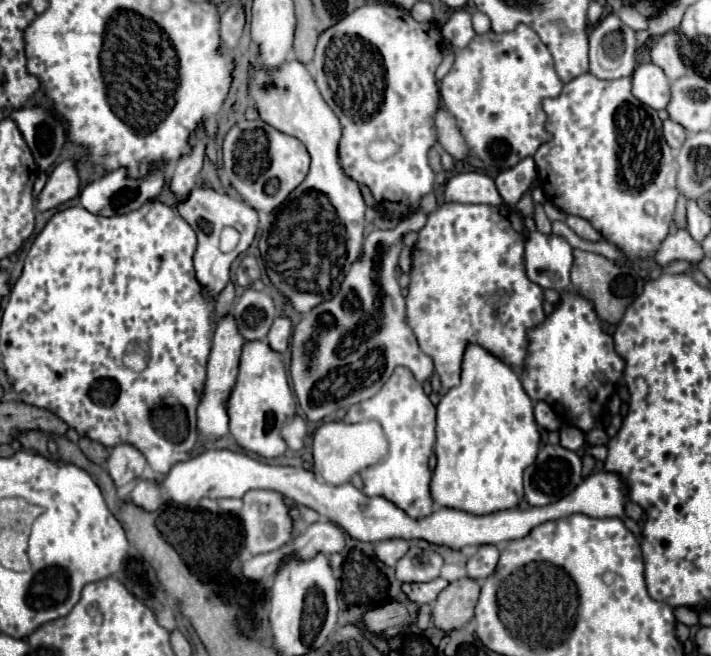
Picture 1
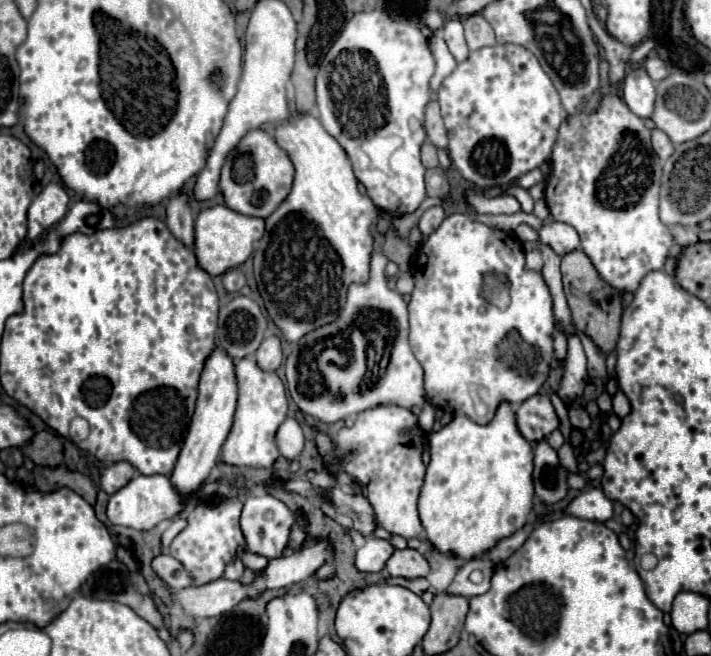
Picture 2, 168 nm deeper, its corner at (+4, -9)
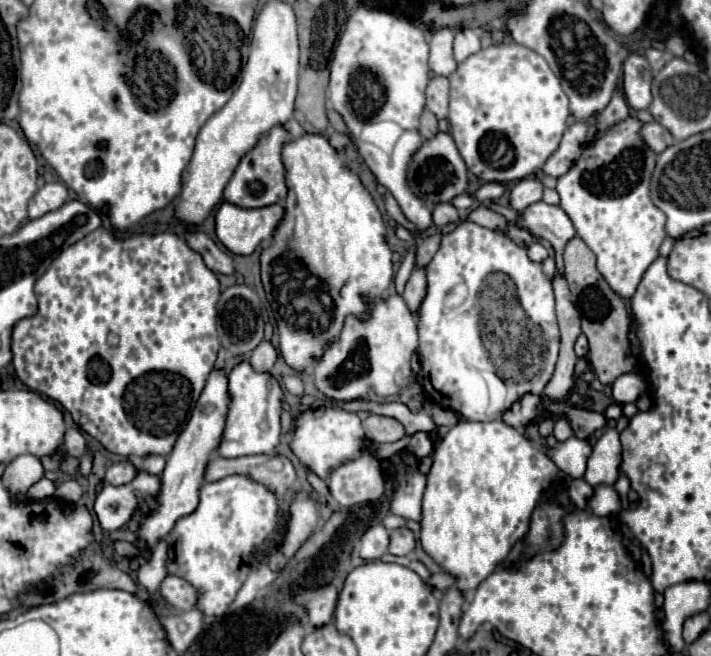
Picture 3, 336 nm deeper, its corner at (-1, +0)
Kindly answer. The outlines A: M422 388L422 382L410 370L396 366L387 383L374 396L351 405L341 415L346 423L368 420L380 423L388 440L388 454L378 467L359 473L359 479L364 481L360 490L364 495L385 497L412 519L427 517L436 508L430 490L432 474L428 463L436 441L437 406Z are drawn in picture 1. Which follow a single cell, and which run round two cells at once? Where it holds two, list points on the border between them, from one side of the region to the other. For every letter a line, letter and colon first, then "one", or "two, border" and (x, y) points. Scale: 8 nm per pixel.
A: one

